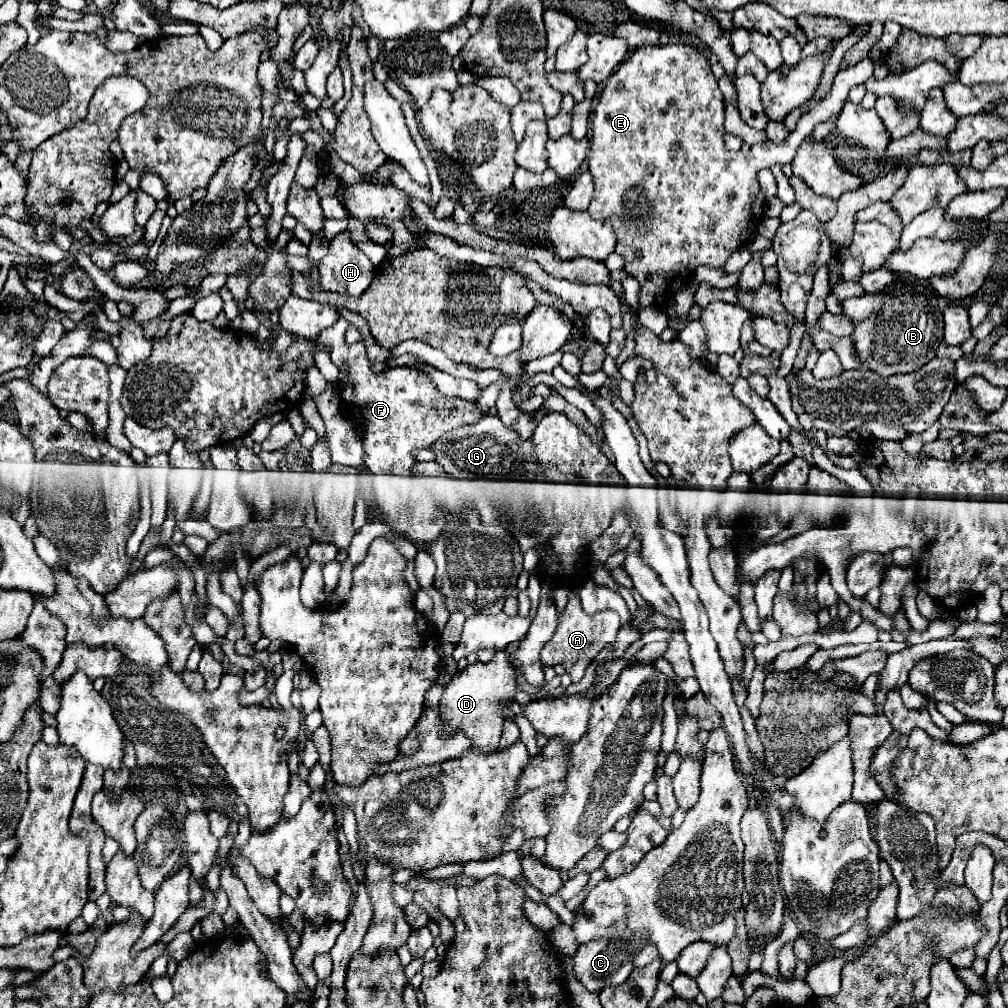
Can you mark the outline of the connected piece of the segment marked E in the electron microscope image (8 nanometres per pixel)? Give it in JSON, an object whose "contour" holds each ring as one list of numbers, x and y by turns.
{"contour":[[675,43,675,45,643,45,639,47,635,53,631,53,631,57,619,65,619,69,607,79,607,85,595,105,595,111,593,111,593,129,591,129,591,145,589,145,589,153,587,153,587,159,589,159,589,171,593,175,593,183,595,183,595,197,589,205,589,215,593,219,609,219,613,231,615,231,615,237,617,237,617,247,615,247,615,253,621,255,625,259,625,271,635,277,639,281,641,287,639,295,639,308,645,308,649,306,663,306,666,304,667,297,673,297,695,273,695,269,699,265,707,265,707,267,723,267,725,261,731,257,731,253,741,247,743,243,747,243,751,239,751,235,755,233,757,229,757,219,763,219,763,211,765,211,765,197,761,193,761,187,757,183,757,173,765,167,771,167,775,163,781,163,781,161,793,161,793,155,795,155,795,149,803,143,805,137,811,135,813,127,825,119,829,119,831,115,839,113,845,99,847,99,847,93,851,87,855,85,861,85,865,83,865,79,869,79,873,75,873,59,865,59,861,63,857,63,855,67,849,67,845,71,839,71,837,77,835,77,835,83,833,83,833,89,831,93,823,99,823,101,813,101,809,103,811,111,803,113,799,123,797,123,797,129,793,133,789,133,787,141,781,143,781,145,775,145,771,141,763,143,763,145,755,145,755,151,751,153,743,153,743,151,729,151,723,143,723,93,719,91,719,85,711,73,711,67,705,59,705,55,701,51,697,51,695,47,691,45,685,45,685,43]]}

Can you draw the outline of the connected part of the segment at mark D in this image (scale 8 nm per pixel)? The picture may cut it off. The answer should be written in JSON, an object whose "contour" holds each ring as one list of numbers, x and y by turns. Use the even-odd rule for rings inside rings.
{"contour":[[497,651,493,661,489,663,475,663,469,665,465,671,459,671,453,675,453,679,445,685,445,691,441,695,441,723,443,733,451,735,455,731,463,731,471,741,475,751,485,751,485,755,491,755,497,751,499,737,501,737,501,723,503,713,507,709,507,703,501,701,503,697,515,695,515,671,509,665,507,651]]}

